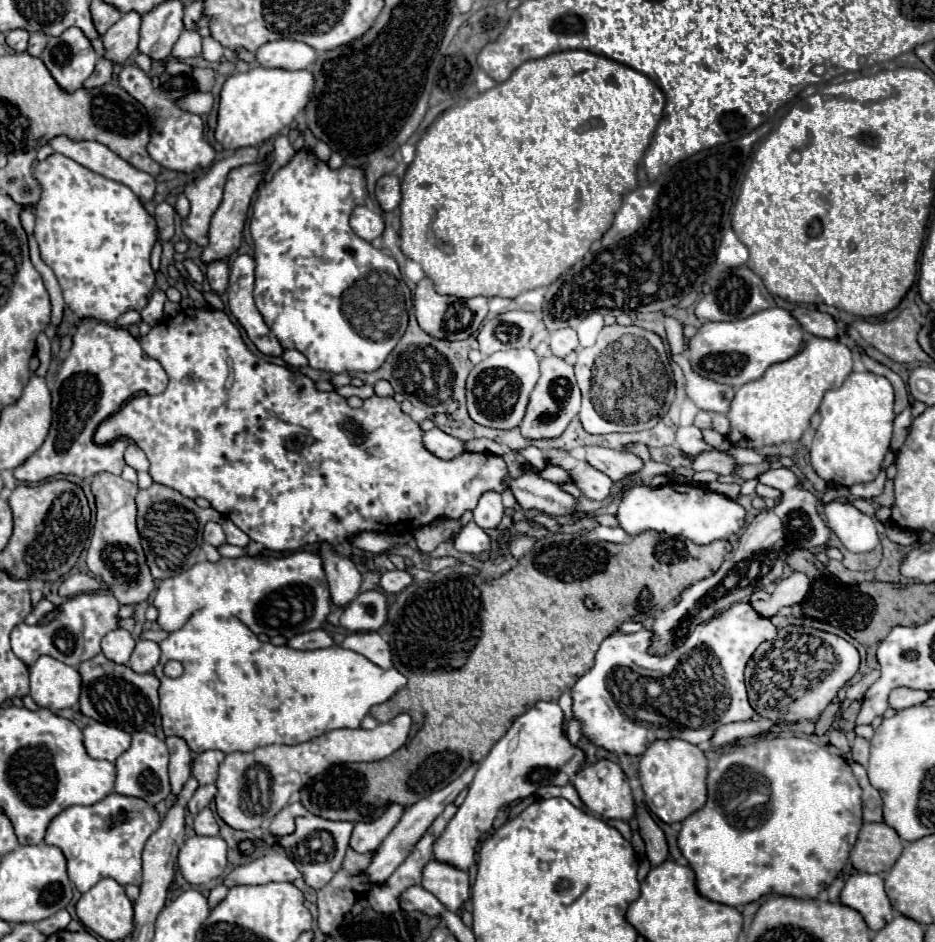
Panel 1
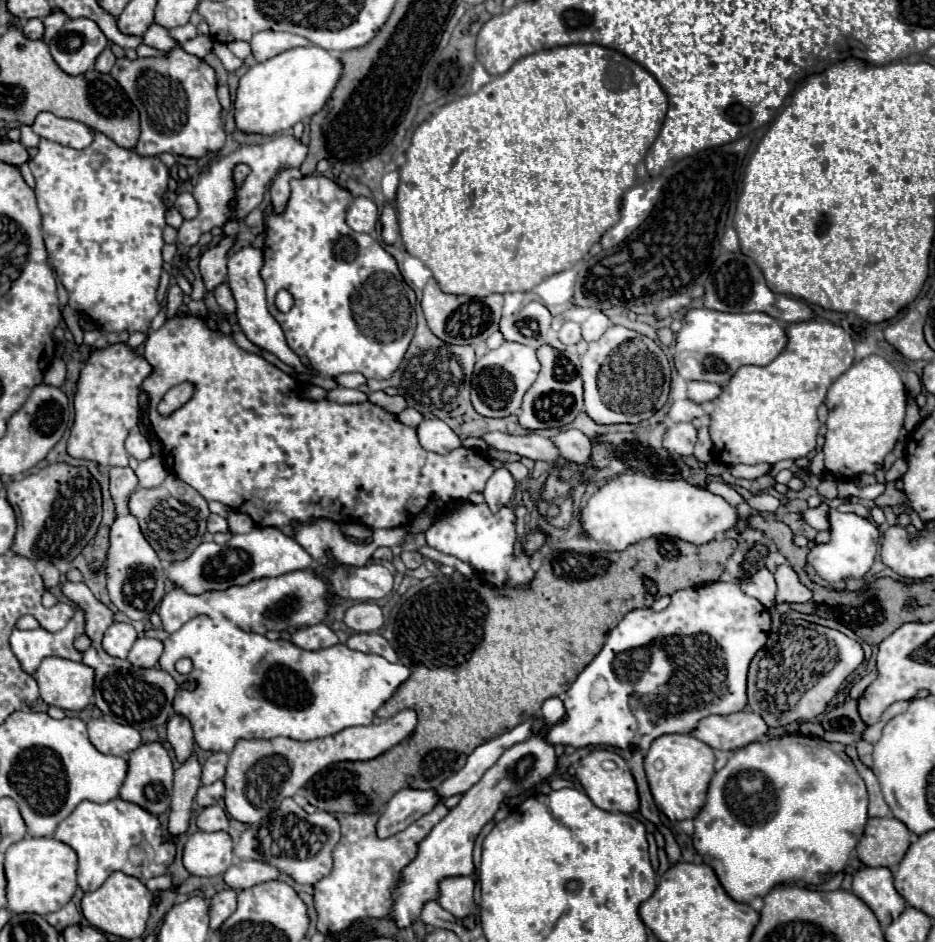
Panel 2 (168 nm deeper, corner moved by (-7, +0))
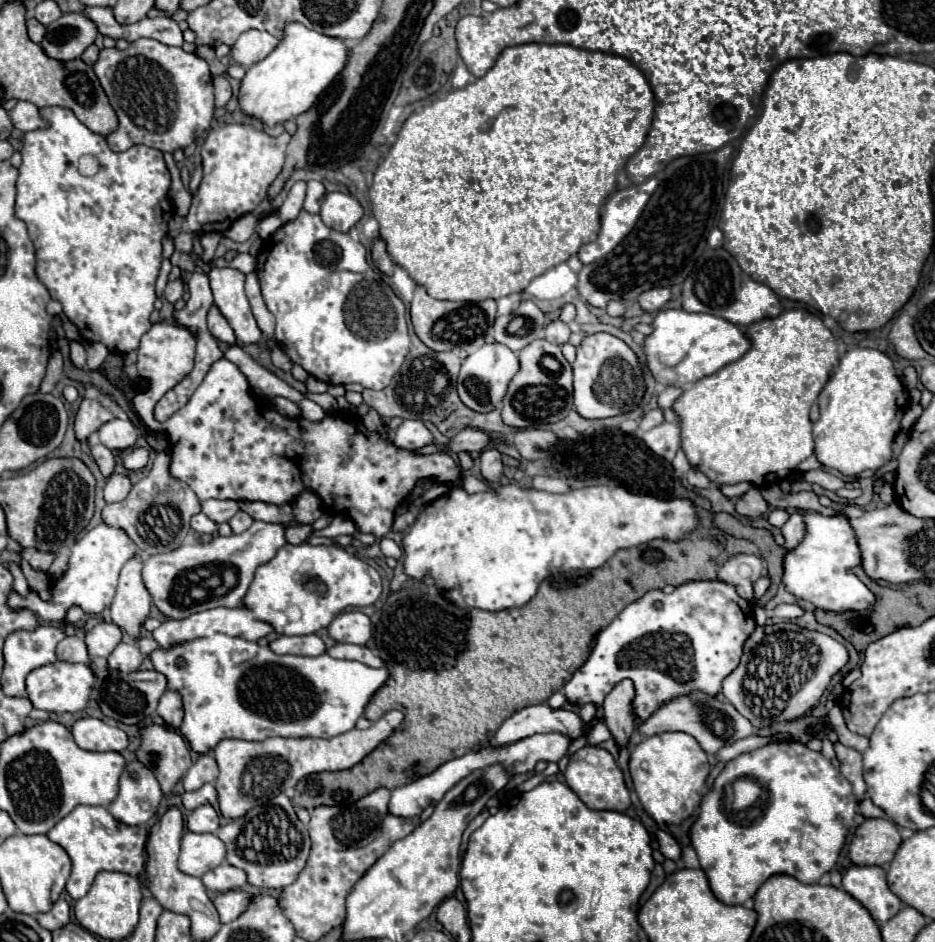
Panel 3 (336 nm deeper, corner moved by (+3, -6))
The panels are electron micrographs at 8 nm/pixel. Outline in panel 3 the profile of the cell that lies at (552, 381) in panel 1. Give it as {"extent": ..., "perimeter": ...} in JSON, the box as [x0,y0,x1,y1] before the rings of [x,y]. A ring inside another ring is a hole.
{"extent":[502,340,574,428],"perimeter":[[[534,340],[534,342],[530,342],[530,346],[526,346],[518,352],[518,360],[520,360],[518,374],[510,380],[506,398],[502,400],[502,420],[508,426],[530,428],[530,426],[540,426],[544,422],[560,422],[562,418],[566,418],[568,412],[574,408],[574,404],[572,404],[572,366],[562,356],[562,348],[548,340]]]}

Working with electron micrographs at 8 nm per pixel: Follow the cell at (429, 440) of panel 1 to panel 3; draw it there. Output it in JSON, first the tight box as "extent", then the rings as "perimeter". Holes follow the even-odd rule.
{"extent":[394,420,434,450],"perimeter":[[[404,420],[404,422],[396,428],[394,444],[396,444],[398,448],[414,450],[414,448],[422,448],[422,446],[432,444],[432,442],[434,442],[434,436],[432,436],[430,430],[424,426],[424,422]]]}

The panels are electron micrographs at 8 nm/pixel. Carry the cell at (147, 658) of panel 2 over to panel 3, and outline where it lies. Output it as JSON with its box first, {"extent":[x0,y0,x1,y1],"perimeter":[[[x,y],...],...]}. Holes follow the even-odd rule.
{"extent":[108,642,144,672],"perimeter":[[[120,642],[114,648],[114,652],[108,656],[108,668],[122,670],[122,672],[134,672],[142,664],[142,660],[144,660],[144,656],[136,644]]]}

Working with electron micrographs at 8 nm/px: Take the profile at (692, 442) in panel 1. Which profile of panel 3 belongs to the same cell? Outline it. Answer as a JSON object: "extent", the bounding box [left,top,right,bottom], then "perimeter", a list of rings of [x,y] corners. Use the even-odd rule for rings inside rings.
{"extent":[642,422,680,460],"perimeter":[[[662,422],[658,426],[654,426],[652,430],[642,434],[642,440],[646,442],[646,446],[650,446],[650,450],[654,450],[654,454],[672,460],[680,448],[680,430],[678,424],[674,426],[672,422]]]}

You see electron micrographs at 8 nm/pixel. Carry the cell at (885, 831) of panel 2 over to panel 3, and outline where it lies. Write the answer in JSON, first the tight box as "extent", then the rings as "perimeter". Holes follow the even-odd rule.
{"extent":[848,818,902,866],"perimeter":[[[866,818],[850,840],[848,856],[858,866],[884,866],[894,858],[900,842],[902,836],[892,820]]]}

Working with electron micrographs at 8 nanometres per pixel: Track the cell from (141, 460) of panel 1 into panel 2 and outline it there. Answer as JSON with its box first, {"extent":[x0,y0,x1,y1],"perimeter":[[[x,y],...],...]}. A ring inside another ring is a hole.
{"extent":[126,430,150,460],"perimeter":[[[134,430],[126,438],[126,452],[136,460],[146,460],[150,458],[150,444],[138,430]]]}

